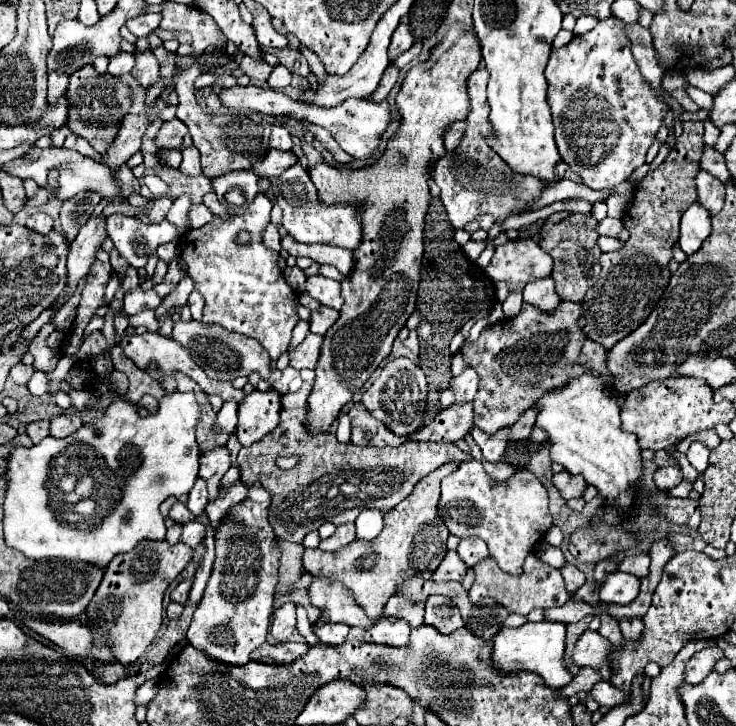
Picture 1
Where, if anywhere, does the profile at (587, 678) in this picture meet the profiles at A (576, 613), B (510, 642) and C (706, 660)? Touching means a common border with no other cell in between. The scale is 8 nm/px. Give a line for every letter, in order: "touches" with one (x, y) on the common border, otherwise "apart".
A: apart
B: touches (566, 684)
C: apart

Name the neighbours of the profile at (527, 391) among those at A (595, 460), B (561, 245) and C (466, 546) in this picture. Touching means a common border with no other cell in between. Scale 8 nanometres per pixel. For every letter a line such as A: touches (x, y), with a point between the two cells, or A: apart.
A: touches (569, 380)
B: touches (571, 301)
C: apart

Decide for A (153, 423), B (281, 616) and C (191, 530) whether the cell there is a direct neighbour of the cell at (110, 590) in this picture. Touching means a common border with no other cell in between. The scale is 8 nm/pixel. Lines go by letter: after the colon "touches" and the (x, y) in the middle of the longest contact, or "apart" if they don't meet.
A: touches (132, 550)
B: apart
C: touches (186, 544)

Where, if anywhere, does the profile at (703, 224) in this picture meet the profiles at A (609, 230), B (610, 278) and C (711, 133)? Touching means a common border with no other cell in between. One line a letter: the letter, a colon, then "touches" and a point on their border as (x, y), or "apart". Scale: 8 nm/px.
A: apart
B: touches (680, 221)
C: apart

